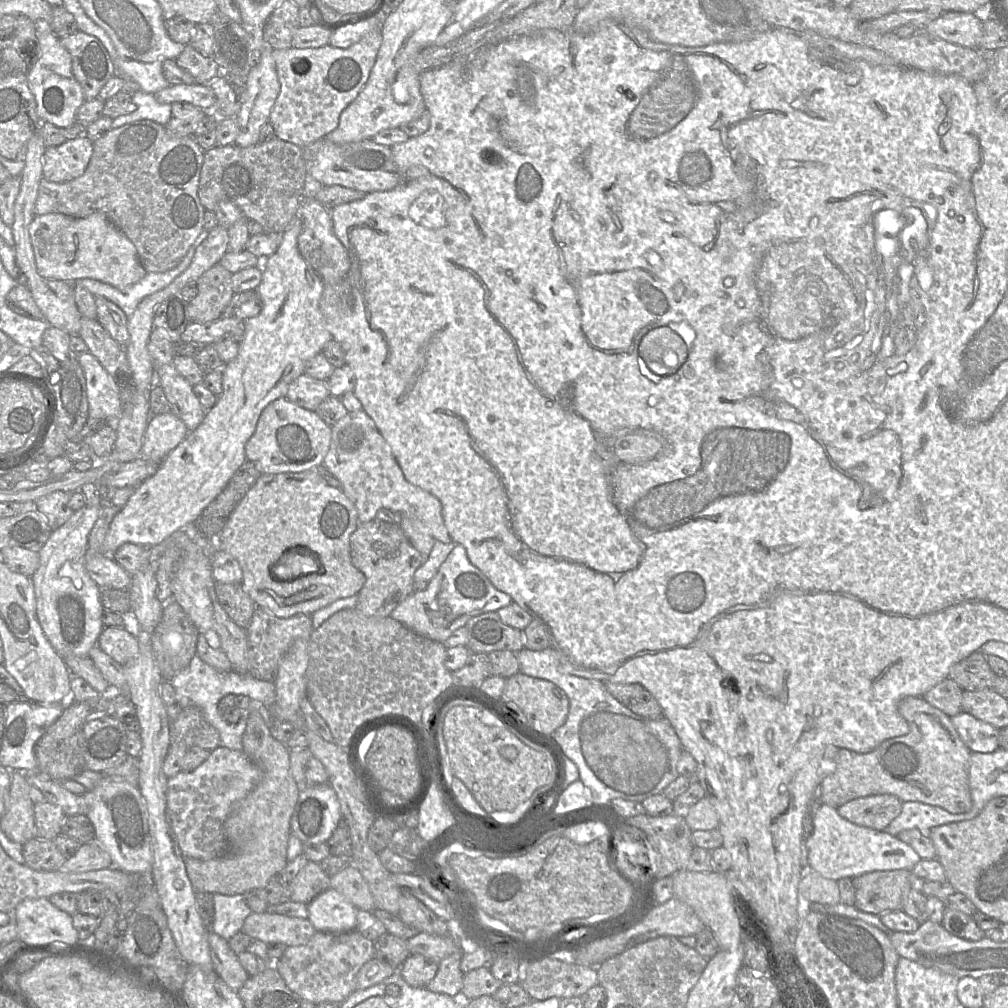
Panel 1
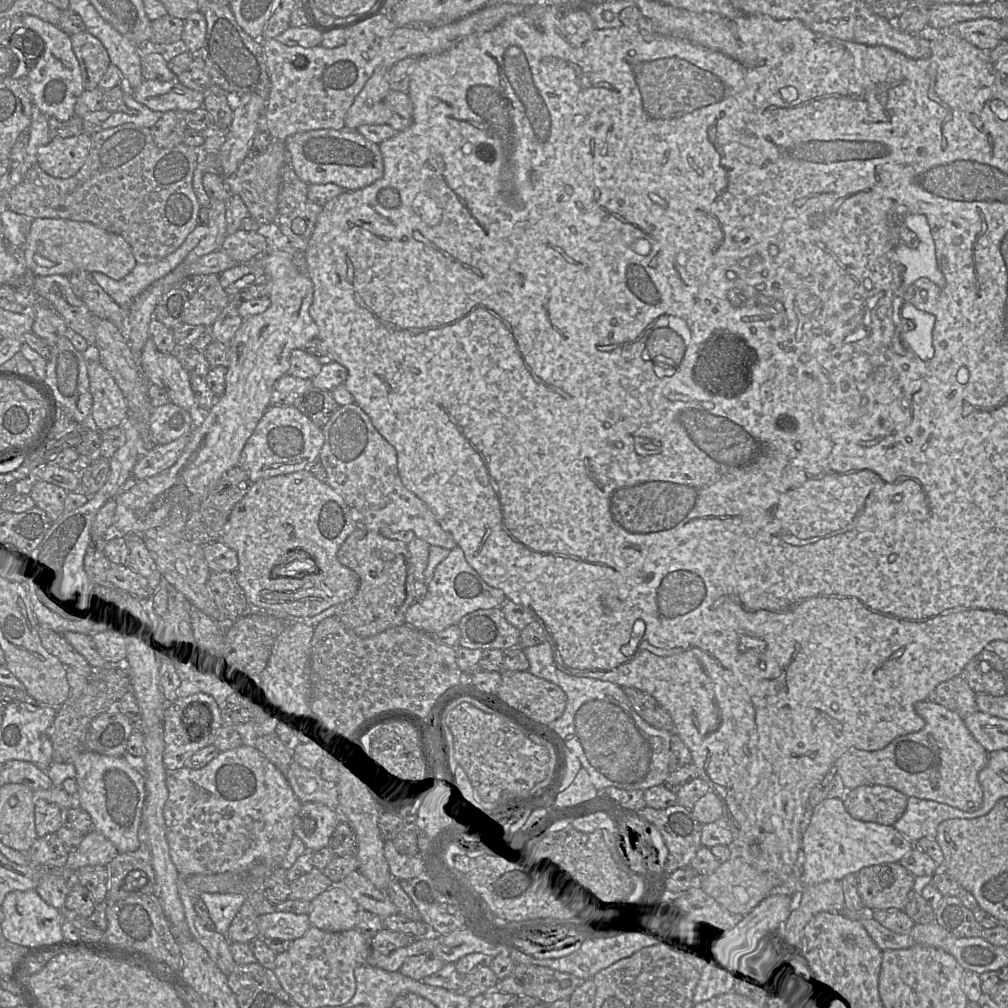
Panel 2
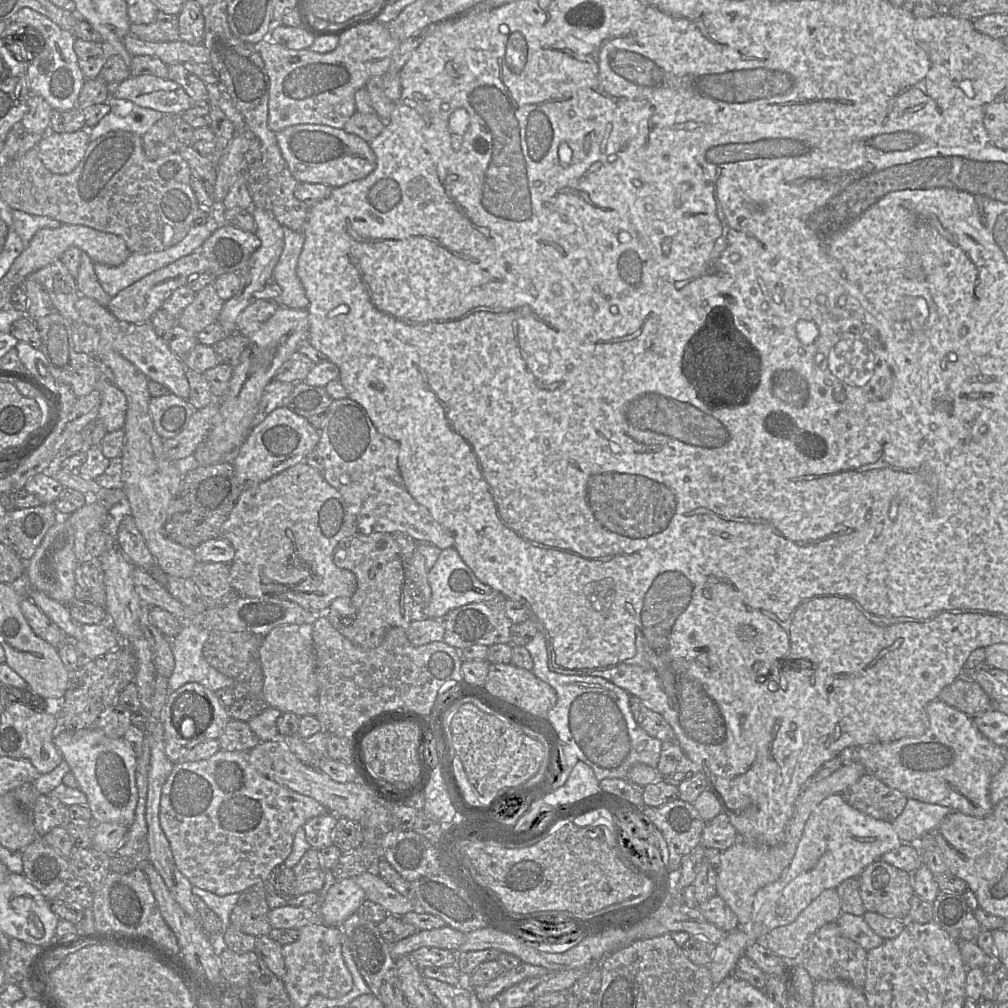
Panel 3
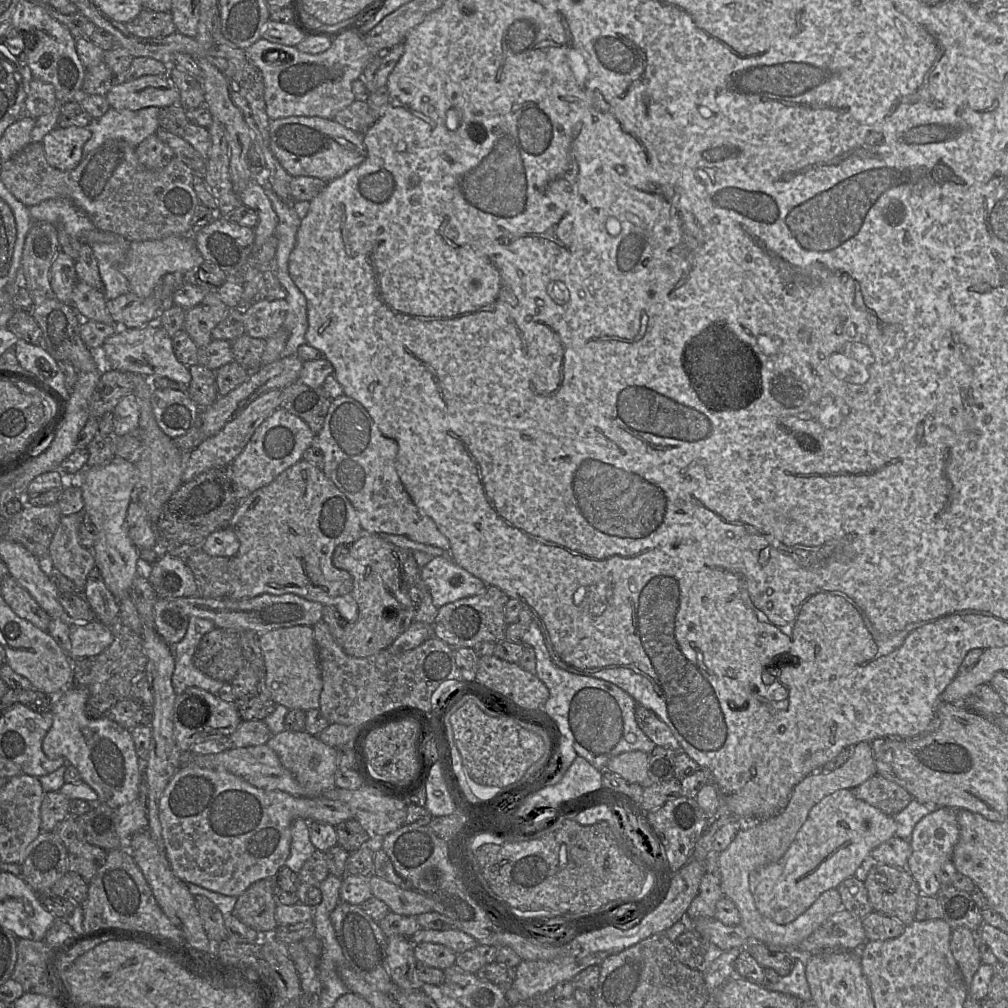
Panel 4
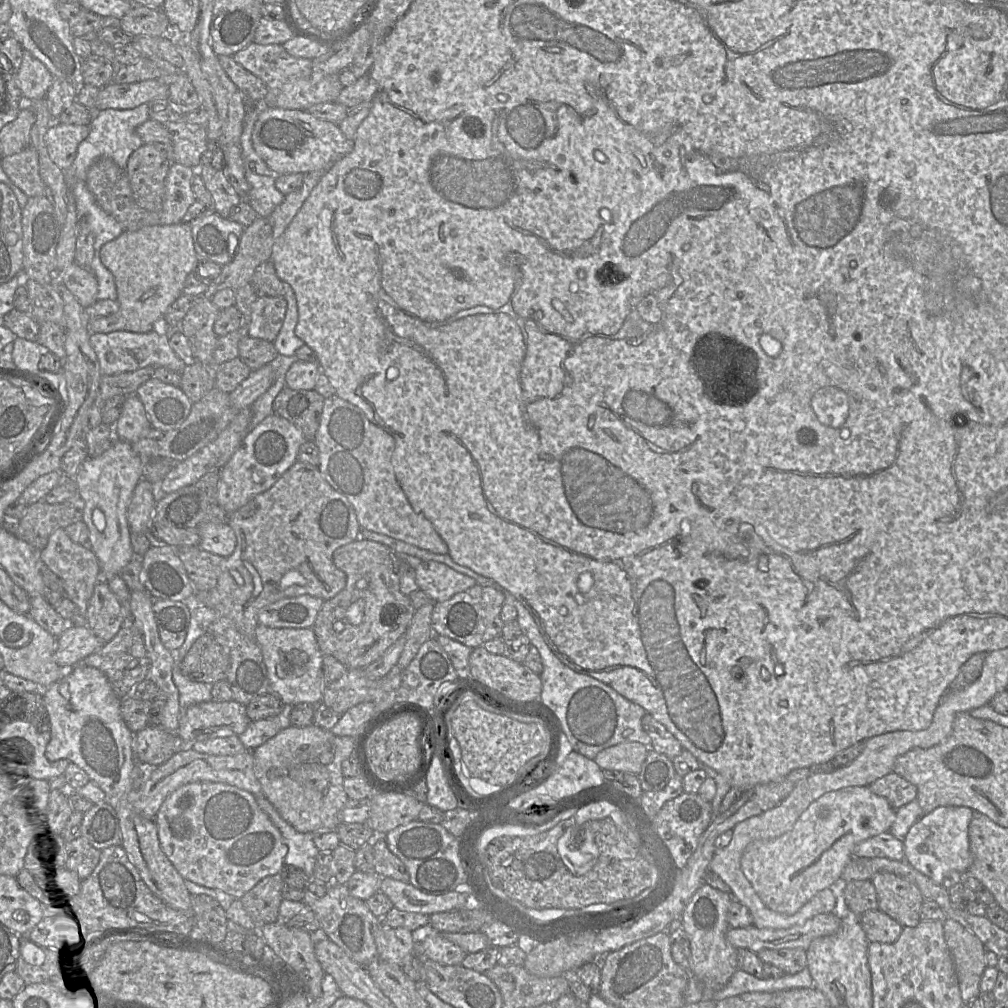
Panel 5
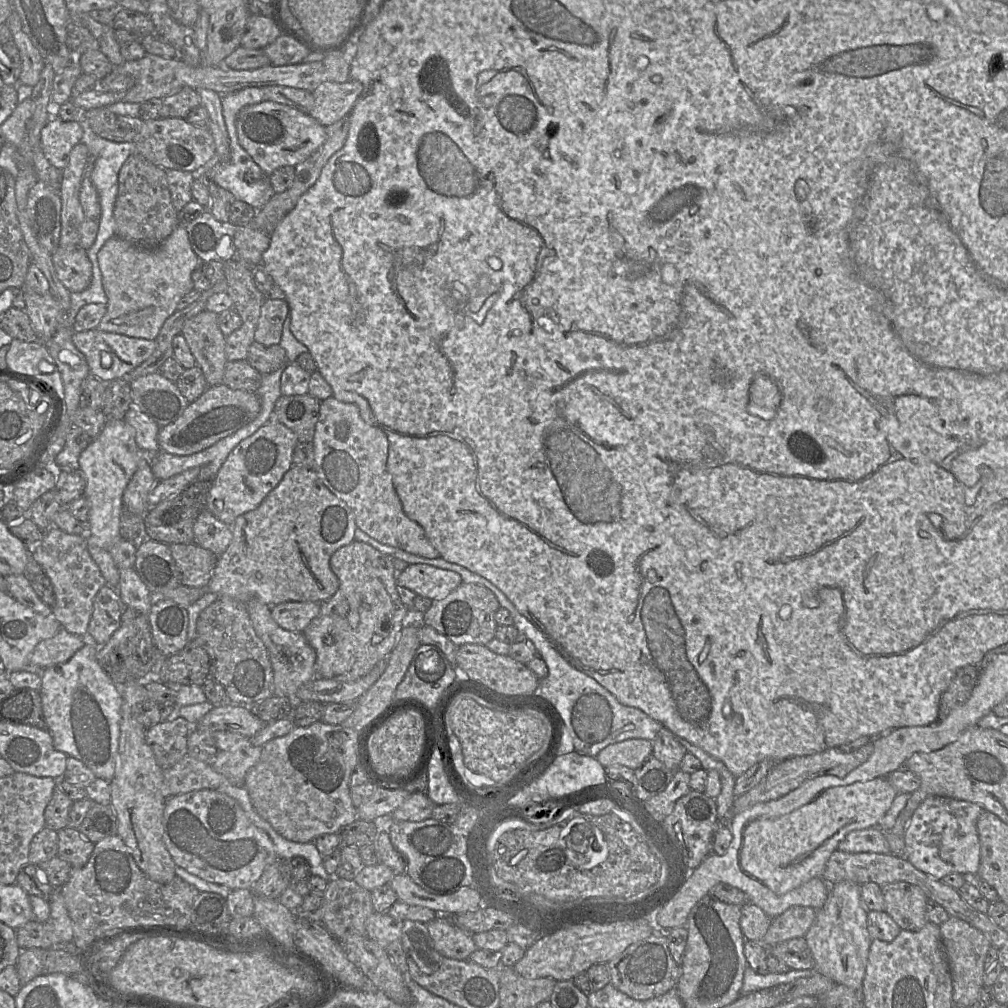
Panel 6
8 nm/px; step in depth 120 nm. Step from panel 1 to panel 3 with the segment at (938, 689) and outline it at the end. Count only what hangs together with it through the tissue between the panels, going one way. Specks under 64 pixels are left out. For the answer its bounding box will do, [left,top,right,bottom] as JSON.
[938,676,993,718]

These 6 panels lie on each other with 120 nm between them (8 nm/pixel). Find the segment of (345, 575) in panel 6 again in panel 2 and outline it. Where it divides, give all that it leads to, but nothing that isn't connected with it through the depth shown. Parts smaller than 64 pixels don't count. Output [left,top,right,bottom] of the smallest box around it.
[335,528,415,638]

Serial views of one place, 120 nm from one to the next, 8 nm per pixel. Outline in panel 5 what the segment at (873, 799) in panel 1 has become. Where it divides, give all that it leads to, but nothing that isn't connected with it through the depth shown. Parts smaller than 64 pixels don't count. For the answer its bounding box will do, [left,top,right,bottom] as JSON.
[868,771,917,809]

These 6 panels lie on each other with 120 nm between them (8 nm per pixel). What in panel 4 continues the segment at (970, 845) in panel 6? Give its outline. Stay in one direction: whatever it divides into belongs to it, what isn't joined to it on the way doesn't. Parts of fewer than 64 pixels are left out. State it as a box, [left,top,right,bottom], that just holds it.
[906,807,959,896]

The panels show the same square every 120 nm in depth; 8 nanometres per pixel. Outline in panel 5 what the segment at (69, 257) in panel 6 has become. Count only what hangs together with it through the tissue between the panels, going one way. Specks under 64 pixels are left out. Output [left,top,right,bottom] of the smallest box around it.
[58,262,98,308]

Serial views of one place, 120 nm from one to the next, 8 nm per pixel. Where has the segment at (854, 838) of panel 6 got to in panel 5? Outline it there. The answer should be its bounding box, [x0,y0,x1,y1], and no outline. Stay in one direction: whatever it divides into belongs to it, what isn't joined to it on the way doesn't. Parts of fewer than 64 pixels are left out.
[853,831,904,861]

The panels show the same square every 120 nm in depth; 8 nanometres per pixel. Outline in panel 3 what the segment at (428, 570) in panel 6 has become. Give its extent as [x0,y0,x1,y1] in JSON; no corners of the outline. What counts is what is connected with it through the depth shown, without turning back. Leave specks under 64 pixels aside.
[417,547,500,620]

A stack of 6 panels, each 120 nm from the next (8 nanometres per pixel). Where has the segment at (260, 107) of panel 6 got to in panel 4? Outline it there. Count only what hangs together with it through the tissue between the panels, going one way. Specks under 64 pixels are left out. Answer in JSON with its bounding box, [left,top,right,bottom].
[270,116,367,181]

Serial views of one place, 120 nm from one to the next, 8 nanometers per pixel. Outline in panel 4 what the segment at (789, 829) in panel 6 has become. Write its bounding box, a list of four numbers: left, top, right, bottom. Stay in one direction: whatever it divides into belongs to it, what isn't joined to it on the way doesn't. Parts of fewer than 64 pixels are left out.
[749,789,895,925]

